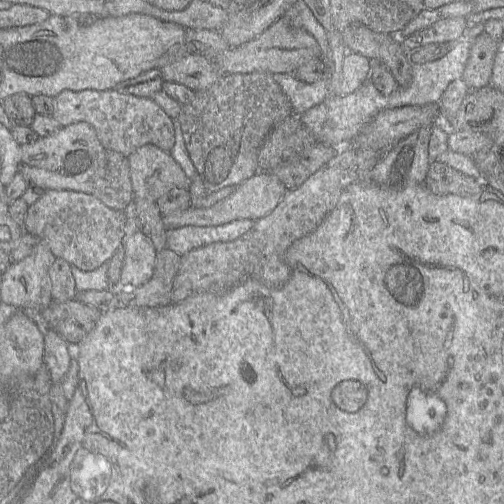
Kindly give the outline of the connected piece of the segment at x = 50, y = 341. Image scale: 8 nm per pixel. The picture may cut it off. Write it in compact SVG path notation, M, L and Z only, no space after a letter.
M43 327L43 337L44 365L50 372L52 384L59 383L68 372L74 357L73 346L75 345L70 345L57 332L48 327Z

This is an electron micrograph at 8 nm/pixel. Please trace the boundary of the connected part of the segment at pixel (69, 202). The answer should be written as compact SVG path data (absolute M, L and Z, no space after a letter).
M46 190L28 207L23 228L39 240L45 240L56 258L62 258L83 271L91 271L115 254L122 244L126 221L124 210L108 207L91 193Z

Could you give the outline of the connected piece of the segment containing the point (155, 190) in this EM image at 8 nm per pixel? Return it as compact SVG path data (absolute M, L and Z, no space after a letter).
M153 144L141 146L128 156L133 202L146 198L156 201L173 188L189 189L189 179L173 158Z

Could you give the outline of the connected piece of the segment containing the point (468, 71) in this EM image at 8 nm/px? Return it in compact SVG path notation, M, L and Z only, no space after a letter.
M483 33L472 42L462 79L470 90L479 90L490 85L498 42Z

